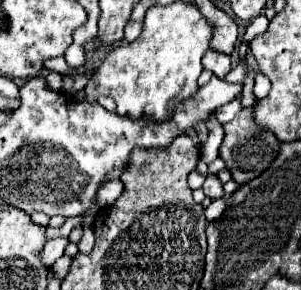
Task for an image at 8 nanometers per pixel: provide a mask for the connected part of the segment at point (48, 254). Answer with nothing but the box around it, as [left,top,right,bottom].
[42,237,68,267]

